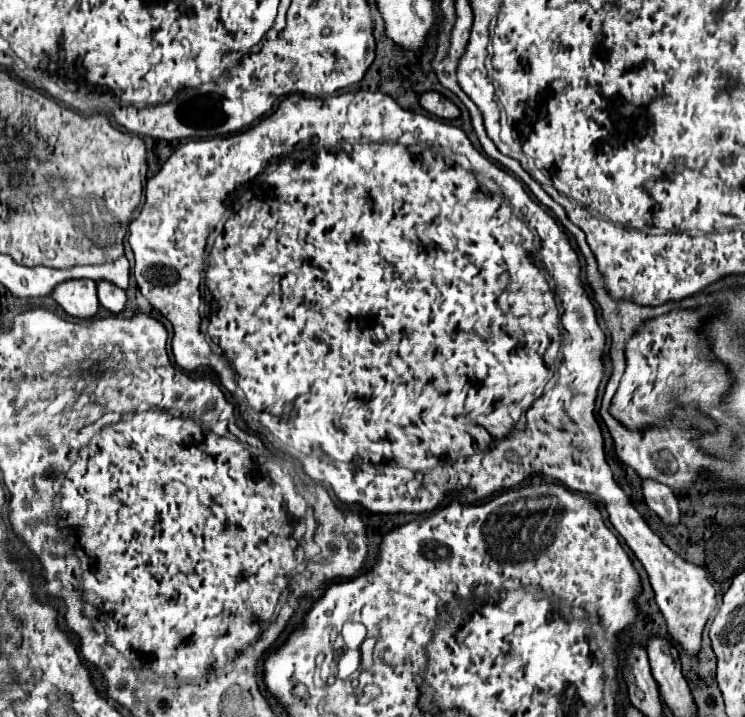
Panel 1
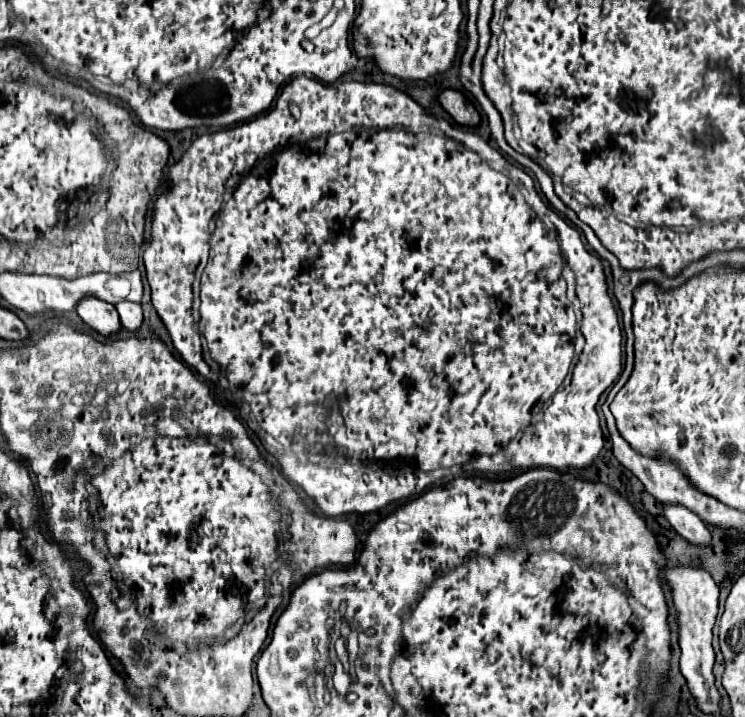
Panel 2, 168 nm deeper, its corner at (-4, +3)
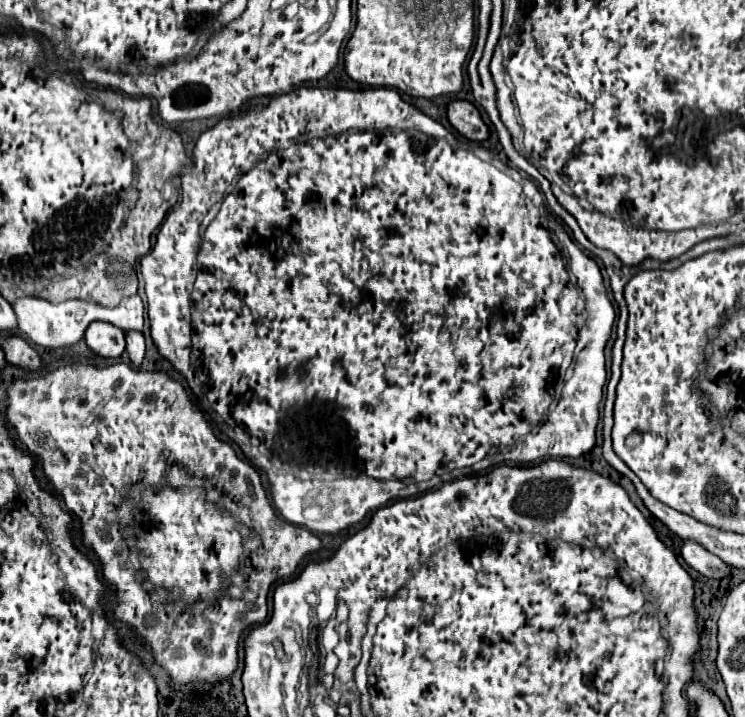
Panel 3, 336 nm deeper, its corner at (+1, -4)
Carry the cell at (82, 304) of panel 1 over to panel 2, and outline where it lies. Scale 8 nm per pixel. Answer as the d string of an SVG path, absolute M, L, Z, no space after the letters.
M85 298L77 306L77 314L101 336L115 336L121 330L121 320L115 306L109 306L107 302L101 302L97 298Z

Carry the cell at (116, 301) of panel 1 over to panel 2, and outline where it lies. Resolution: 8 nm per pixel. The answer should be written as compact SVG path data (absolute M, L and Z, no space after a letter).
M121 302L121 306L115 306L119 316L121 316L121 324L123 328L127 328L129 332L137 332L143 324L143 310L139 304L133 302Z

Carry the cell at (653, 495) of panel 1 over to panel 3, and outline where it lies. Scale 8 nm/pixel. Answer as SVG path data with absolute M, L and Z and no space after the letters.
M684 541L682 543L682 557L684 561L696 569L698 573L706 575L706 577L714 577L714 579L722 579L728 575L728 565L716 557L714 553L706 551L706 547L702 547L696 541Z

